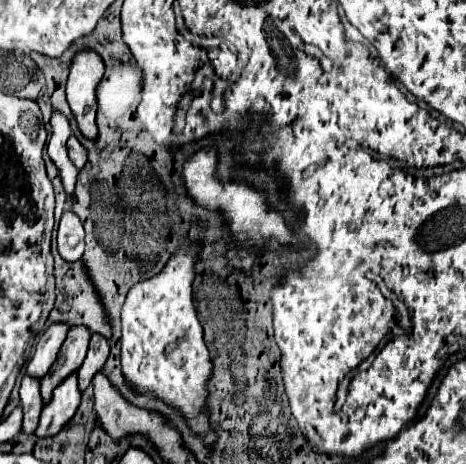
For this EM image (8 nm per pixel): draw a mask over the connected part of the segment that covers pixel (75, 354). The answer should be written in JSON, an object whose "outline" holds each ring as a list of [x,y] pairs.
{"outline":[[[70,327],[66,341],[62,343],[62,349],[56,357],[56,363],[52,365],[52,371],[48,371],[48,375],[44,375],[42,379],[42,397],[44,403],[48,403],[48,399],[52,397],[52,389],[66,379],[70,373],[74,373],[84,357],[86,357],[86,349],[90,343],[90,331],[88,327]]]}

